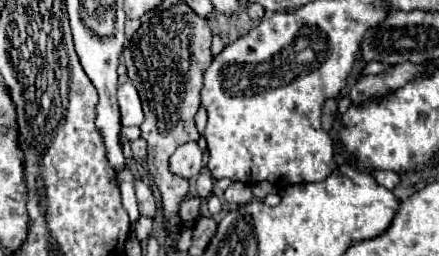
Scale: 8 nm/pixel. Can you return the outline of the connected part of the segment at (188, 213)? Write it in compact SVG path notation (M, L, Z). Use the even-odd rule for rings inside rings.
M186 199L182 203L182 207L180 207L180 221L182 221L182 225L190 227L194 223L194 219L200 215L198 205L200 205L198 199Z

